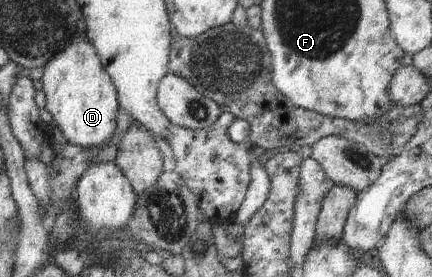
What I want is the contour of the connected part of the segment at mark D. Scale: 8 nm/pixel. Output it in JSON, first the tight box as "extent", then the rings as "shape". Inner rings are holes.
{"extent":[41,35,118,149],"shape":[[[75,35],[69,47],[47,63],[41,79],[46,94],[45,109],[51,114],[52,123],[65,135],[67,143],[85,149],[107,147],[111,143],[117,133],[118,89],[87,36]]]}

